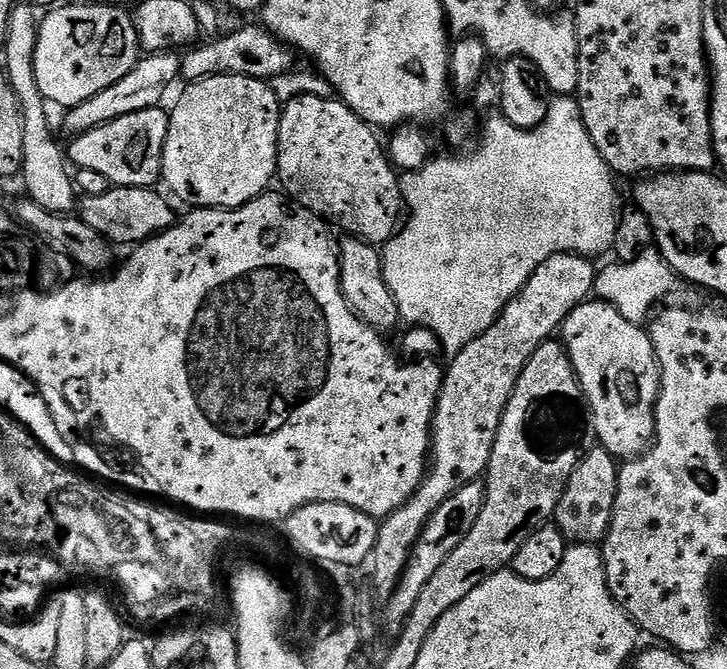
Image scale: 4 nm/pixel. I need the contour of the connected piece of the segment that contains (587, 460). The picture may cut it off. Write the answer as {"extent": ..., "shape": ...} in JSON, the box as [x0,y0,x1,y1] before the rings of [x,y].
{"extent":[554,446,619,545],"shape":[[[596,446],[585,454],[556,507],[554,523],[565,540],[572,544],[594,545],[603,541],[612,521],[619,477],[617,457],[611,456],[604,448]]]}

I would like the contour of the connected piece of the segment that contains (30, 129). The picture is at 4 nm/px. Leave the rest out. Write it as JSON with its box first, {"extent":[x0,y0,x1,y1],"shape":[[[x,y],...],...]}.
{"extent":[4,5,76,215],"shape":[[[29,5],[13,7],[8,21],[6,51],[6,65],[4,70],[8,73],[17,98],[20,100],[21,120],[23,122],[23,166],[20,179],[26,190],[25,195],[38,206],[50,210],[52,213],[65,215],[76,204],[76,187],[68,167],[65,153],[59,148],[49,126],[46,114],[47,103],[38,90],[36,75],[34,74],[34,54],[36,53],[38,20],[34,18],[35,9]]]}

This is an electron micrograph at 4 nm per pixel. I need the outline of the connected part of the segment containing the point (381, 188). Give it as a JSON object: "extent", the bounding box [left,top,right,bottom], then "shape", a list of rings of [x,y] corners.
{"extent":[276,95,402,246],"shape":[[[309,95],[294,97],[283,105],[280,114],[280,129],[276,143],[276,171],[278,184],[280,180],[281,186],[285,188],[283,191],[289,197],[292,195],[301,209],[325,221],[333,220],[348,231],[345,233],[380,246],[391,236],[396,235],[398,221],[402,216],[402,201],[397,173],[382,144],[380,148],[380,140],[375,134],[377,135],[373,125],[350,111],[339,98],[328,99]]]}

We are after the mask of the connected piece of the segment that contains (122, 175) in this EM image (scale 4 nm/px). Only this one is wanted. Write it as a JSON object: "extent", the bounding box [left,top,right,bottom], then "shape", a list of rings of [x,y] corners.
{"extent":[66,107,169,188],"shape":[[[163,107],[147,108],[138,110],[134,114],[126,114],[117,120],[106,122],[89,132],[81,132],[75,137],[72,145],[67,146],[66,156],[76,168],[85,168],[86,170],[98,170],[108,179],[109,185],[122,188],[152,188],[155,180],[161,179],[162,173],[162,154],[164,153],[164,143],[168,133],[169,113],[163,112]]]}

